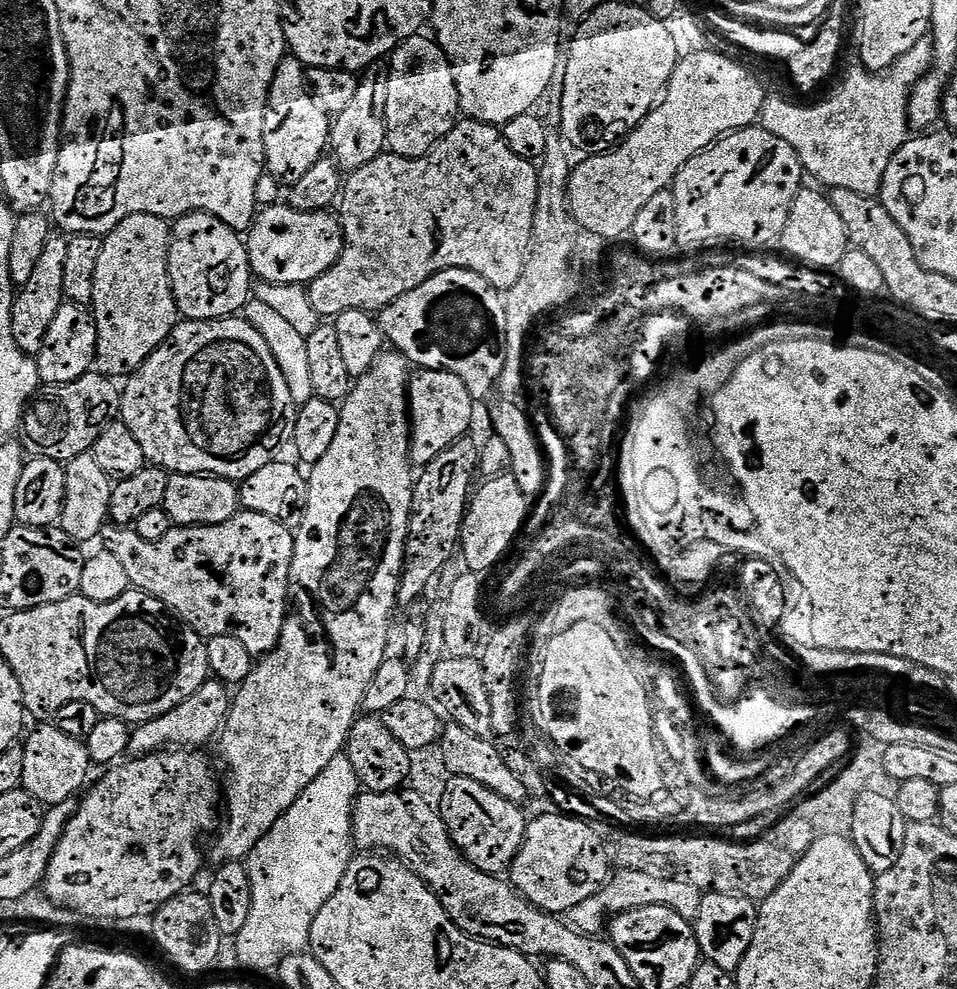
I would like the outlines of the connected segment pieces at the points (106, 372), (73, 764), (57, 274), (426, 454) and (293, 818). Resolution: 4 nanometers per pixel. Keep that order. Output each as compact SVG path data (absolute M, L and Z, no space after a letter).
M136 214L123 220L102 241L90 295L97 328L94 364L105 377L124 378L144 365L178 323L176 299L168 281L170 224L156 216Z
M52 726L49 727L49 732L30 733L28 741L23 741L22 747L24 757L22 758L20 782L23 791L29 797L32 795L33 798L31 797L31 799L37 805L68 804L71 801L71 796L76 791L79 793L85 787L84 779L88 776L90 761L87 747L81 741L66 738L66 734L62 734L56 727Z
M51 237L44 247L42 258L38 258L38 266L34 266L34 274L30 274L30 282L23 284L15 293L12 301L12 341L25 354L36 354L39 351L60 305L65 303L64 284L66 258L69 256L68 245L66 240Z
M428 372L420 374L410 384L410 416L414 421L414 431L410 437L414 445L414 456L421 465L431 462L440 452L447 450L456 440L463 440L469 435L468 427L472 424L472 407L474 401L466 382L449 372Z
M341 754L302 790L302 794L274 822L274 826L254 846L248 855L248 885L250 886L250 914L246 918L246 926L234 937L236 944L236 960L244 968L252 972L268 972L275 970L288 955L298 955L308 948L308 939L314 918L318 918L318 910L330 902L334 890L342 882L348 865L354 859L352 838L352 807L358 796L358 781L350 766L347 755Z

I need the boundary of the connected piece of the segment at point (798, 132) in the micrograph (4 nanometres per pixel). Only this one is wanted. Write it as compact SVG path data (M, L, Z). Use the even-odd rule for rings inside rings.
M920 41L900 59L896 59L886 72L877 74L858 70L850 73L845 78L844 85L829 100L824 100L821 104L812 104L807 108L804 104L791 104L780 96L769 95L760 110L759 127L782 138L782 142L786 142L798 154L800 165L803 166L805 173L828 184L829 189L854 190L854 194L879 197L886 166L890 166L894 154L898 154L901 146L910 139L908 108L913 86L922 77L927 76L934 65L935 52L931 41Z

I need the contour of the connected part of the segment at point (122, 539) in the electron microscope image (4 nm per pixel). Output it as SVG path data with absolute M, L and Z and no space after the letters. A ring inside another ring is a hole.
M241 511L218 526L173 527L160 541L144 544L138 547L137 552L136 547L138 541L132 530L120 530L112 544L111 555L128 575L129 585L165 604L182 623L189 624L198 635L204 636L200 638L232 637L246 648L252 658L267 656L280 643L284 635L286 585L294 550L294 536L287 527L260 513Z

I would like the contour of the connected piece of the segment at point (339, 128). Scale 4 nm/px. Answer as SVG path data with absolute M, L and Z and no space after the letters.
M371 64L360 76L360 85L346 110L330 124L330 152L345 173L357 172L362 166L374 162L385 151L388 143L386 130L386 86L388 64Z

